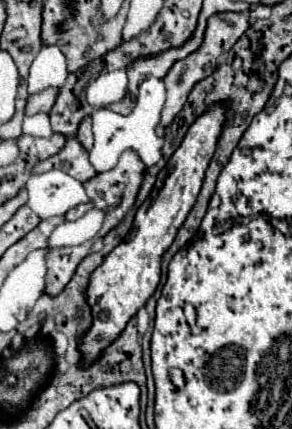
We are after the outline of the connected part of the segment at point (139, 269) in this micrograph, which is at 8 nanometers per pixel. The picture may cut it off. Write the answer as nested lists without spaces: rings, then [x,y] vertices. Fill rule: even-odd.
[[[215,104],[209,112],[195,120],[181,146],[159,172],[151,196],[137,210],[131,232],[91,274],[87,286],[87,304],[91,308],[93,322],[91,328],[81,336],[81,346],[77,346],[77,350],[81,350],[81,366],[89,366],[89,362],[93,362],[93,358],[97,358],[105,346],[111,346],[119,338],[121,330],[125,330],[127,322],[137,314],[137,310],[143,308],[153,296],[161,276],[161,256],[173,244],[177,230],[185,222],[199,196],[203,176],[213,158],[223,122],[225,108],[221,104]],[[97,336],[101,336],[101,340],[95,340]]]

